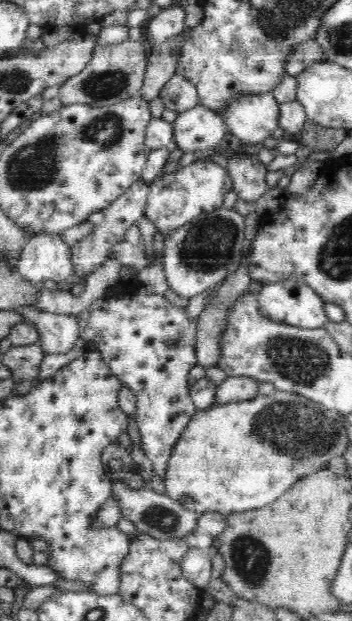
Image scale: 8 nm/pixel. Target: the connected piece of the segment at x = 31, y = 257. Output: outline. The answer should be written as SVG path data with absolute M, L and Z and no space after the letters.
M37 235L31 238L17 257L18 272L33 285L44 281L63 282L73 275L69 248L59 235Z

